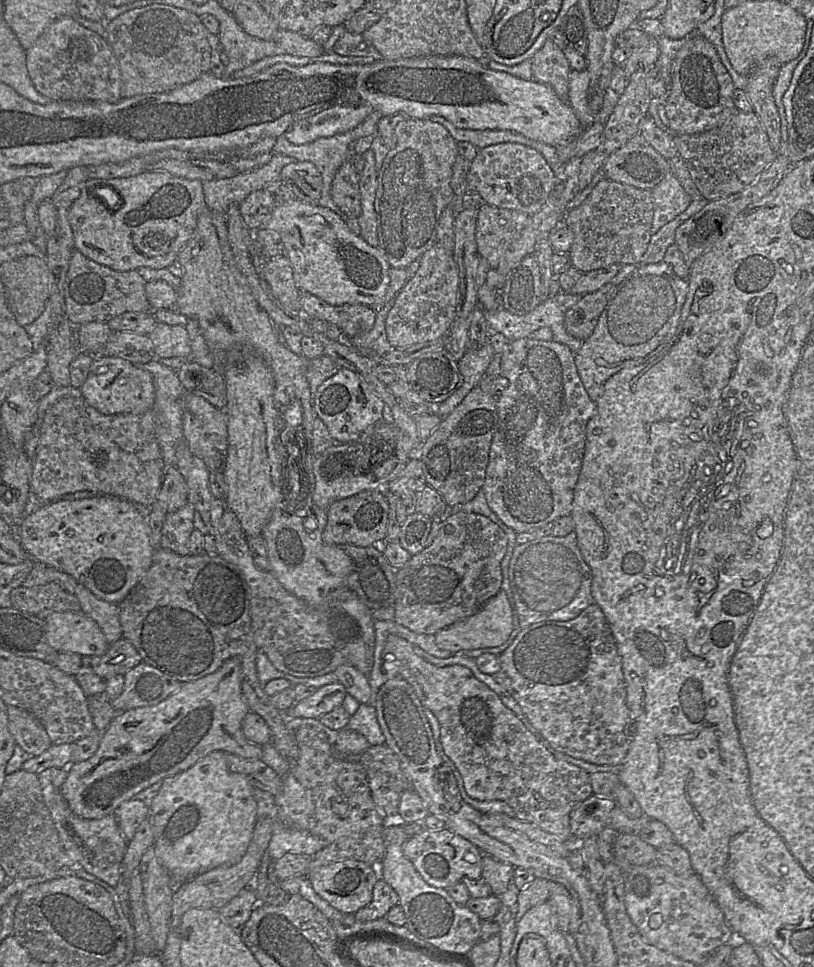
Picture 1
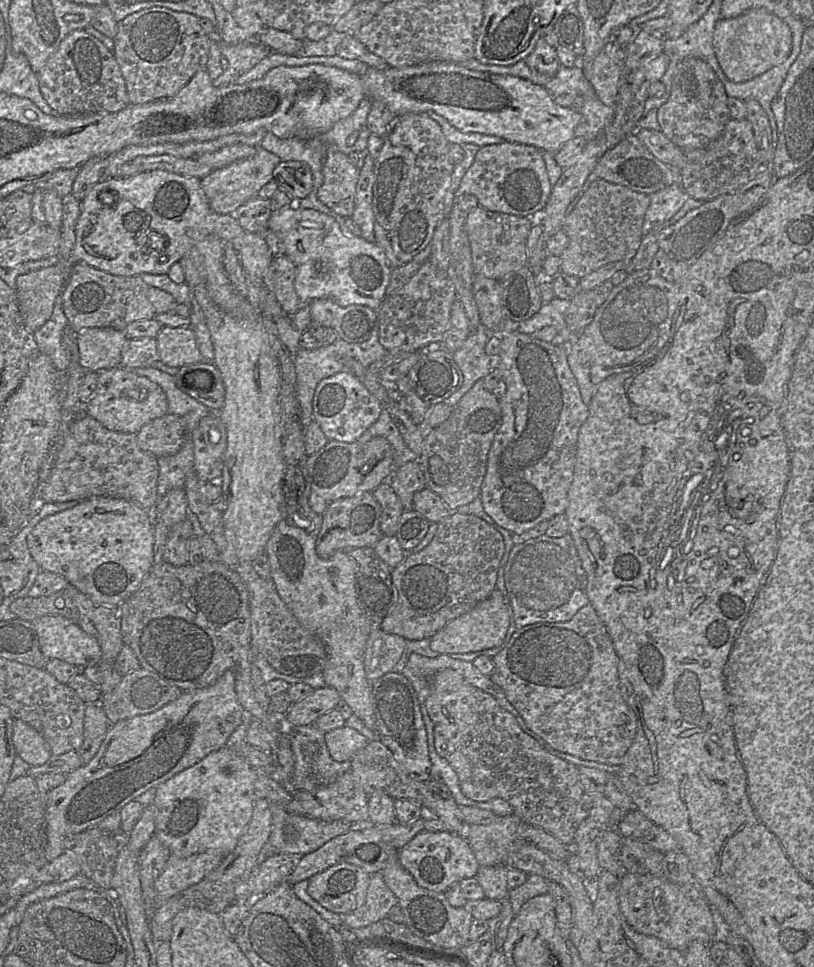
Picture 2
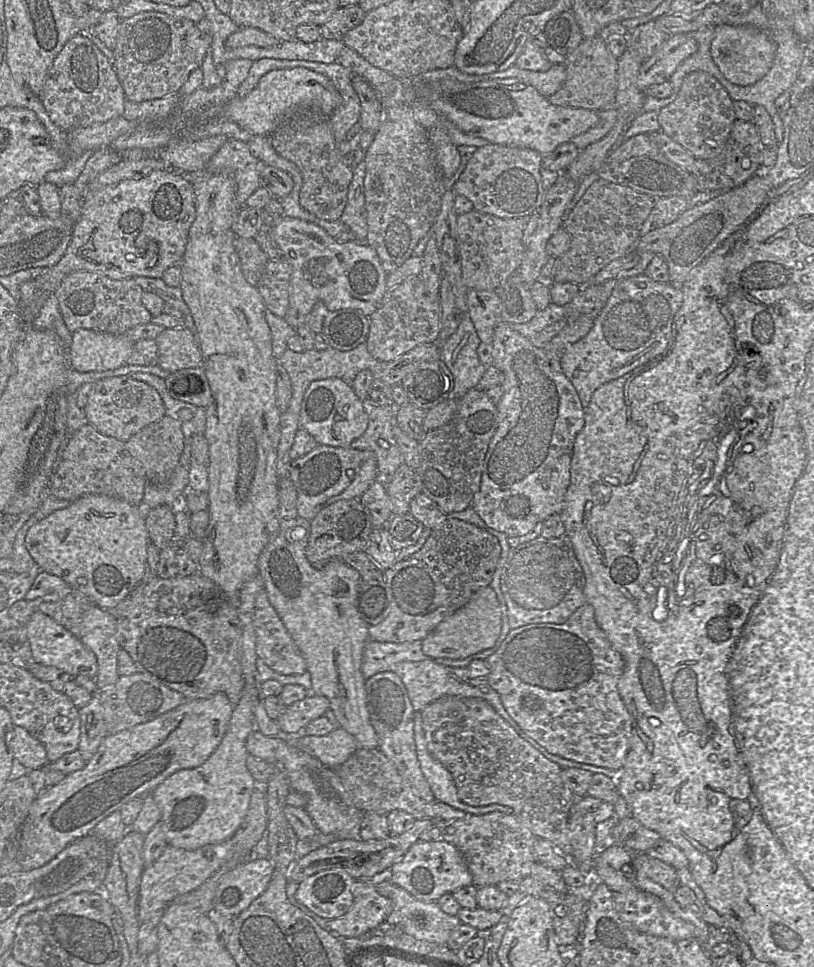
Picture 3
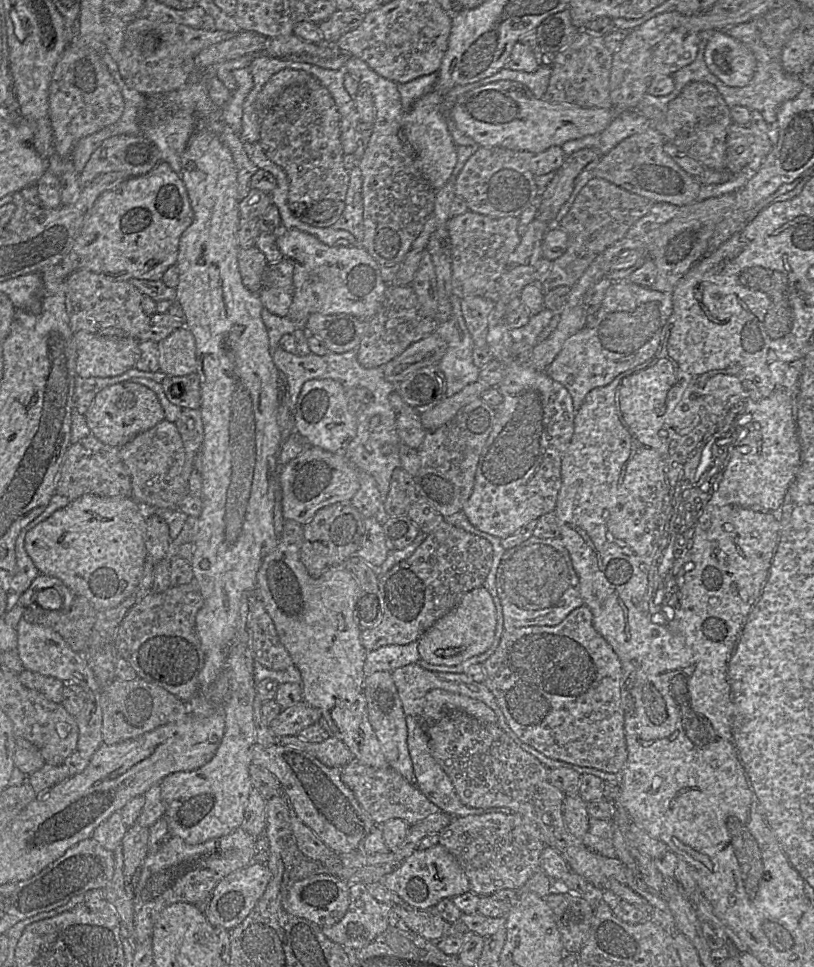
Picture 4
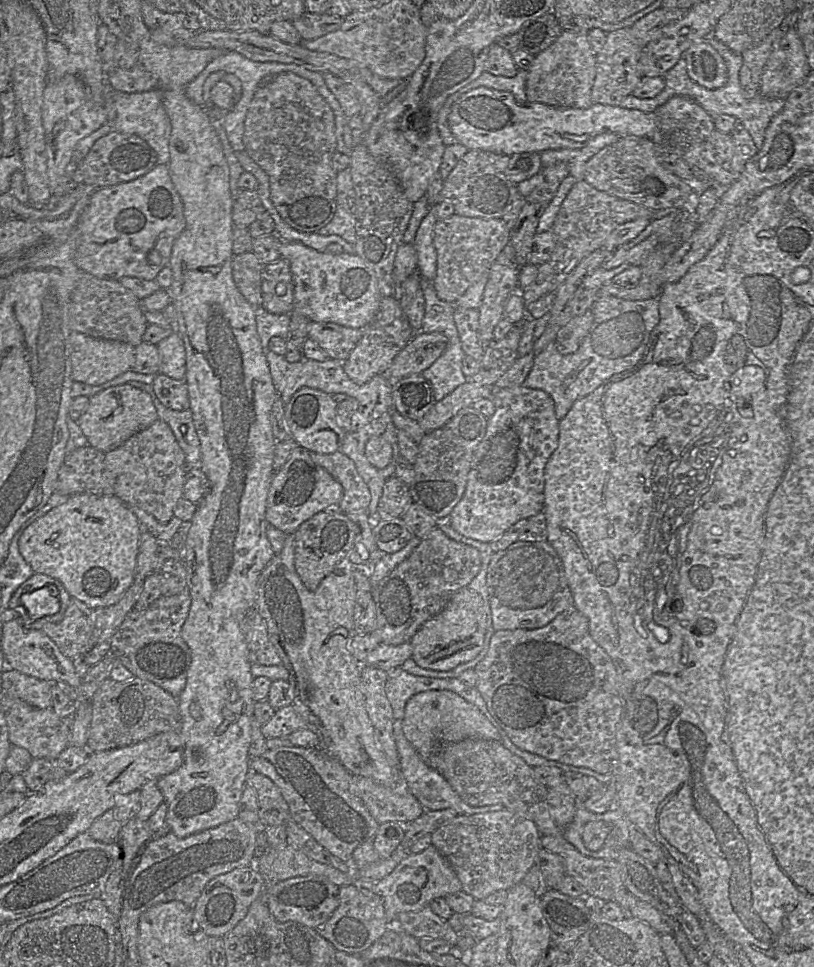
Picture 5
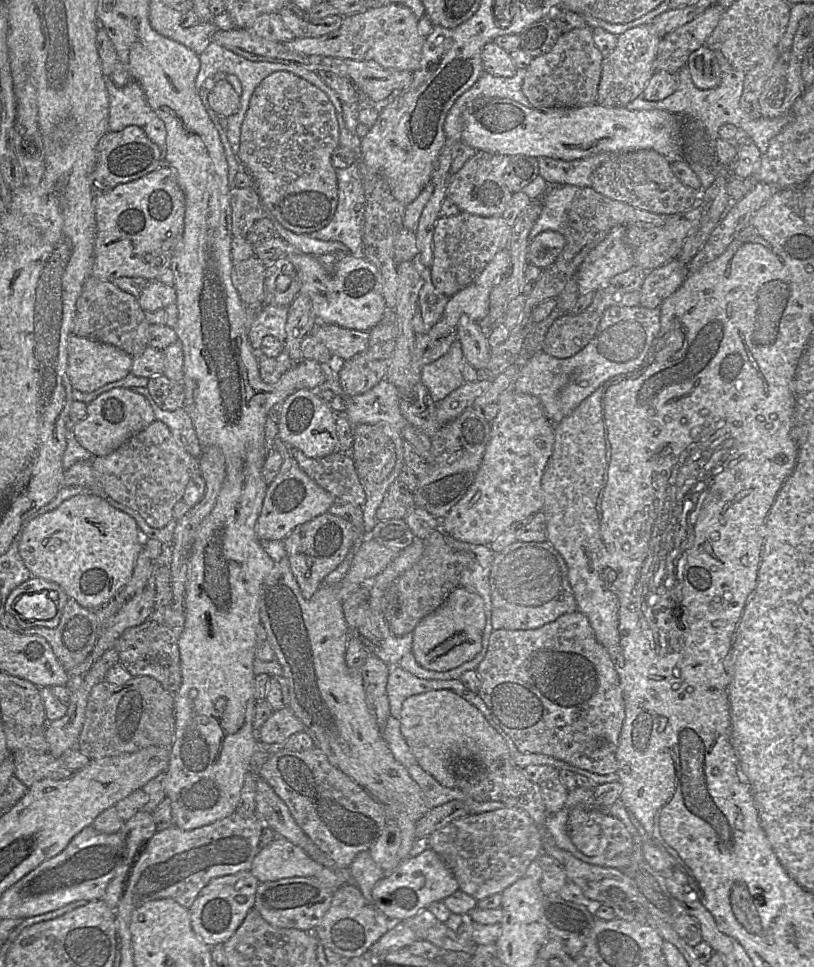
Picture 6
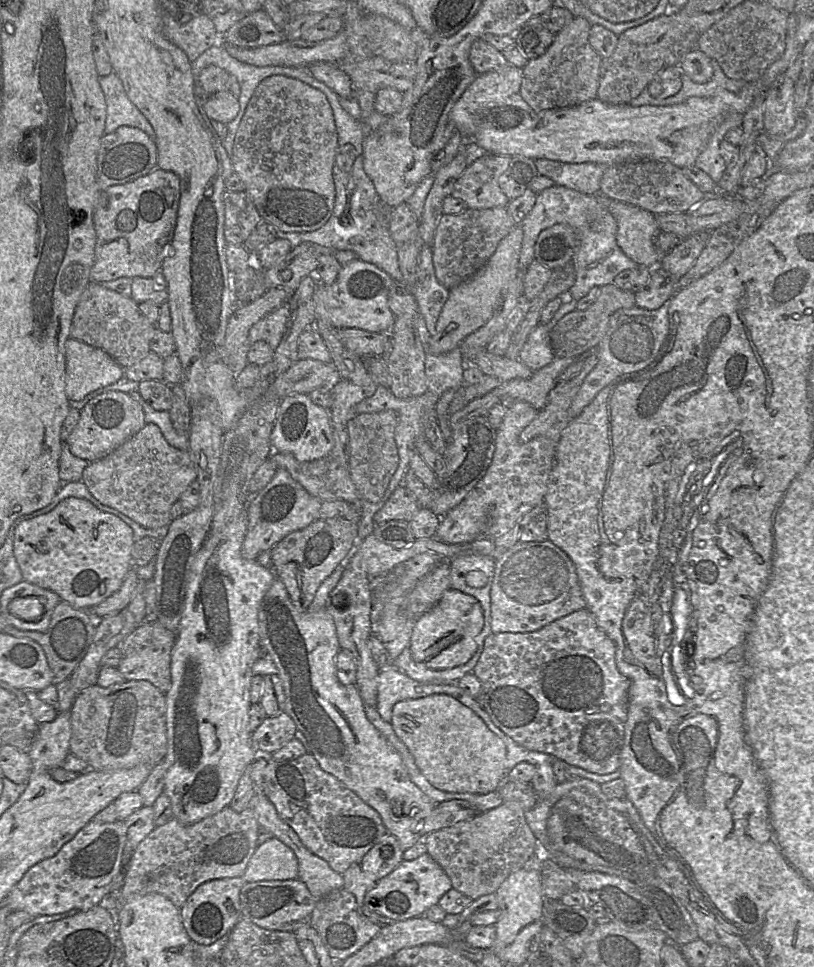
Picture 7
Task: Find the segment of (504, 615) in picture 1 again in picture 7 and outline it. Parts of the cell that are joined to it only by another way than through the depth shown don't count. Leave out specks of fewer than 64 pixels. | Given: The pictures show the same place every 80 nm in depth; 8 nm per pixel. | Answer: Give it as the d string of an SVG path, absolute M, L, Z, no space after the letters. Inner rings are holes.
M448 589L431 610L416 619L409 644L413 659L433 670L462 665L476 652L477 637L483 625L484 617L479 601L461 591Z

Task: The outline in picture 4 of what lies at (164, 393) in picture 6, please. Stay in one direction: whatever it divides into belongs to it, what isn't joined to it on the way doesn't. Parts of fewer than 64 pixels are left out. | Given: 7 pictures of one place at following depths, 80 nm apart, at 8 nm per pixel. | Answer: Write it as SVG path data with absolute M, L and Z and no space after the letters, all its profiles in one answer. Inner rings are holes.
M196 372L186 376L166 376L161 385L172 404L183 408L200 409L201 387Z

